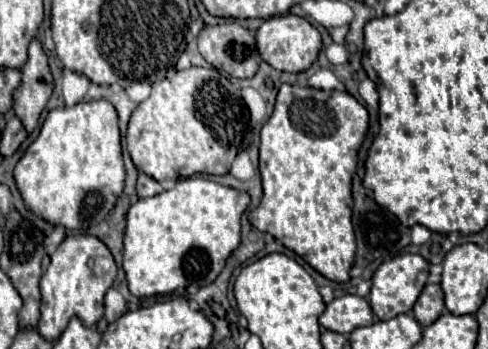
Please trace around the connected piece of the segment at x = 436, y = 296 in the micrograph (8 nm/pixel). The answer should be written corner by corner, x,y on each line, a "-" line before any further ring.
428,283
422,289
422,293
420,293
420,297
418,297
418,301
416,301
416,305
414,305
412,311
414,311
414,317
416,317
416,321
420,325
426,327
426,325
434,323
438,319
438,315
444,311
442,287

